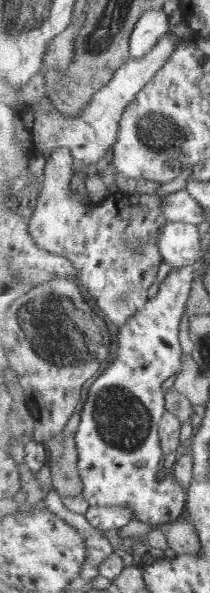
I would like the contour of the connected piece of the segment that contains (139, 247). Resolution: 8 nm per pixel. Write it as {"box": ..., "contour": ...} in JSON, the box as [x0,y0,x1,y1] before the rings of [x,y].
{"box":[28,147,169,327],"contour":[[[66,147],[55,148],[53,154],[47,158],[42,177],[42,194],[31,205],[31,218],[28,220],[30,234],[43,250],[62,255],[72,262],[79,272],[79,283],[88,289],[92,303],[96,304],[95,308],[99,308],[103,316],[111,320],[111,324],[121,327],[149,303],[149,288],[157,284],[158,267],[164,263],[159,242],[162,229],[169,221],[161,208],[161,197],[145,194],[140,188],[132,193],[111,192],[105,201],[93,205],[81,205],[70,200],[69,182],[73,176],[73,163],[73,154]]]}

